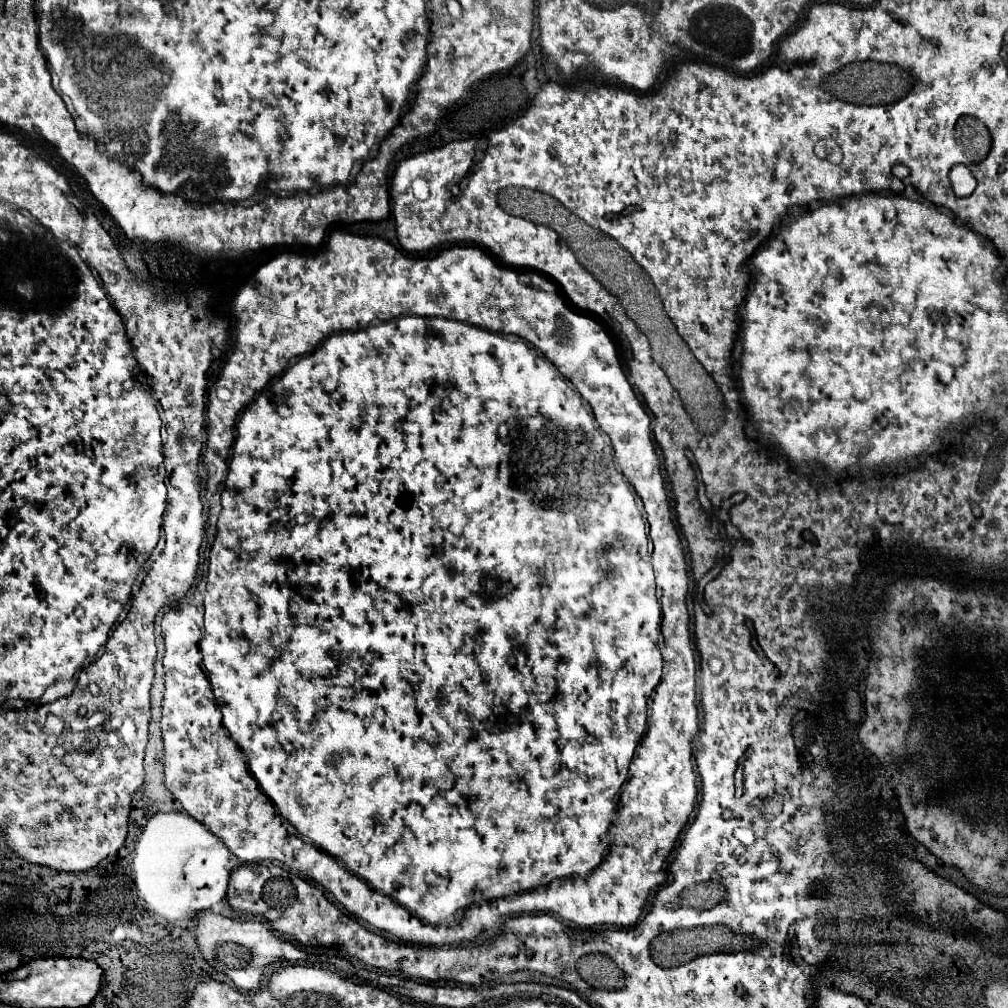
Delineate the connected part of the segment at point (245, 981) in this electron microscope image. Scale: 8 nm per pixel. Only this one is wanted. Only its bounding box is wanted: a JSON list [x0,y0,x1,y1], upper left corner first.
[195,911,307,991]

